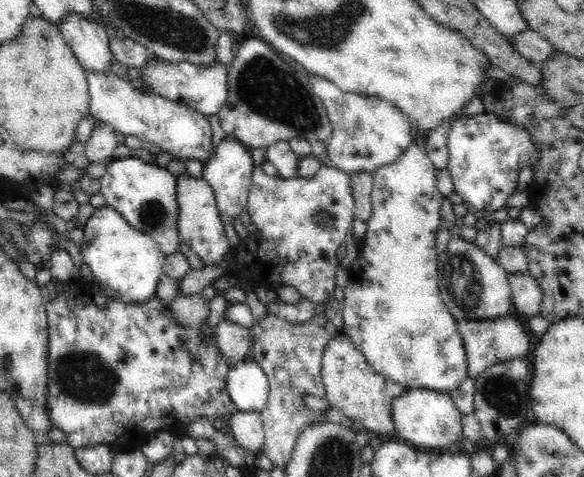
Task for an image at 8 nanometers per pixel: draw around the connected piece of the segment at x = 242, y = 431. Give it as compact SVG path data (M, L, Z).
M236 411L232 415L230 434L240 447L254 455L259 454L265 441L261 412Z

